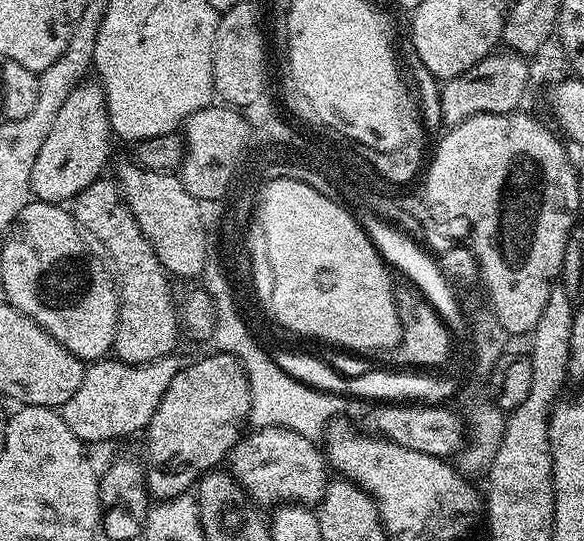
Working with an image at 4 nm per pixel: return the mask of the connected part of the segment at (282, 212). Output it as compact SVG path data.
M275 178L260 186L255 220L265 221L265 233L269 233L269 257L273 257L273 273L277 273L273 309L277 309L276 324L280 328L290 329L301 337L330 341L345 349L392 351L399 344L401 320L393 294L394 274L377 254L358 218L348 208L307 183Z

